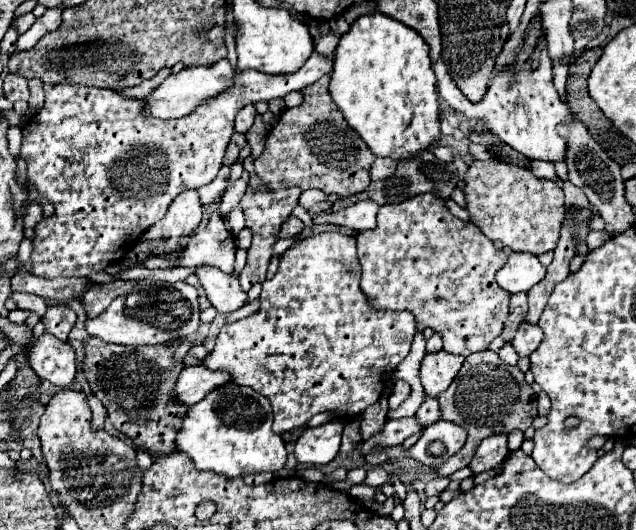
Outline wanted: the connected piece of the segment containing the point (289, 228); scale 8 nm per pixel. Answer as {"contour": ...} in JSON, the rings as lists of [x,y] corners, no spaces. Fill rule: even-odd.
{"contour":[[[290,218],[290,220],[286,220],[286,222],[282,224],[278,236],[280,236],[280,238],[292,238],[292,236],[296,236],[298,232],[302,232],[302,228],[304,228],[304,224],[302,224],[298,218]]]}

